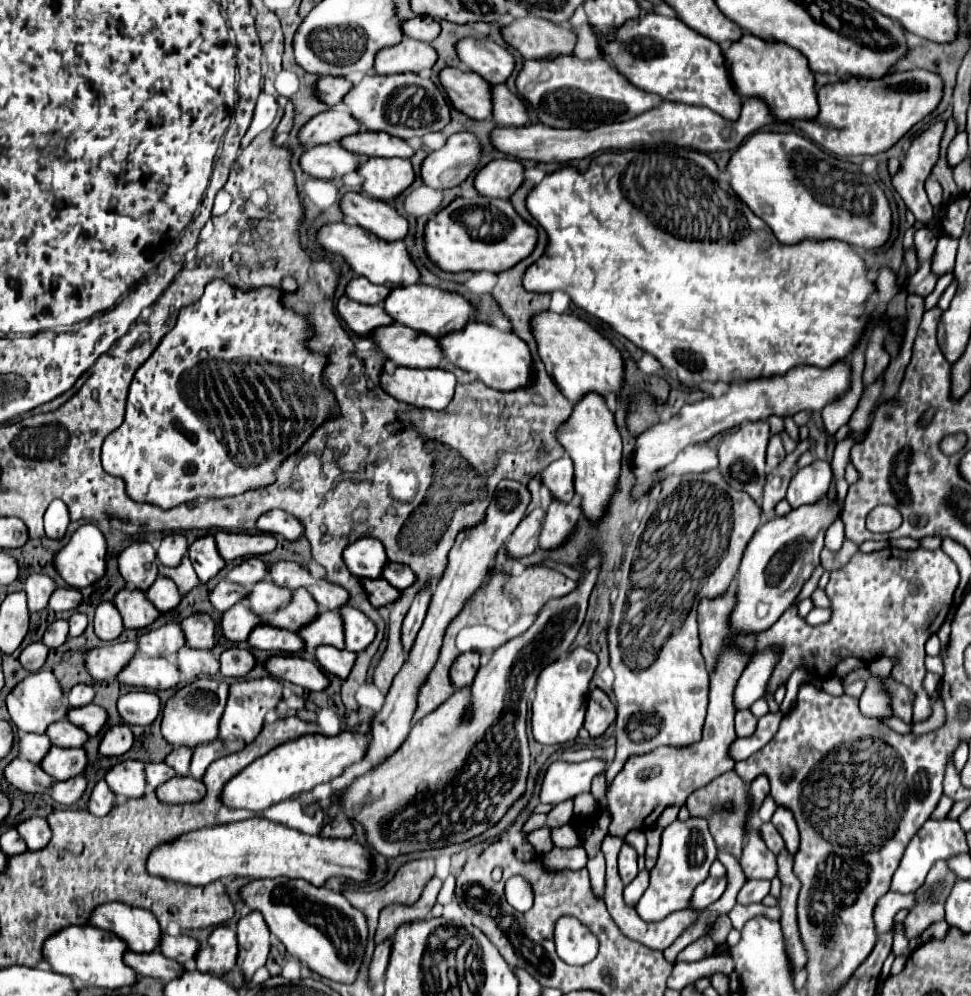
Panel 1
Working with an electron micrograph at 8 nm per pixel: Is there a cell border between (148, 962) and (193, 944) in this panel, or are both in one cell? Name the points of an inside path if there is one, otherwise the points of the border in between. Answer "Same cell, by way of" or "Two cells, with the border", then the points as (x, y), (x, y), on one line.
Two cells, with the border (158, 950), (165, 957), (181, 962), (184, 966), (189, 966)

